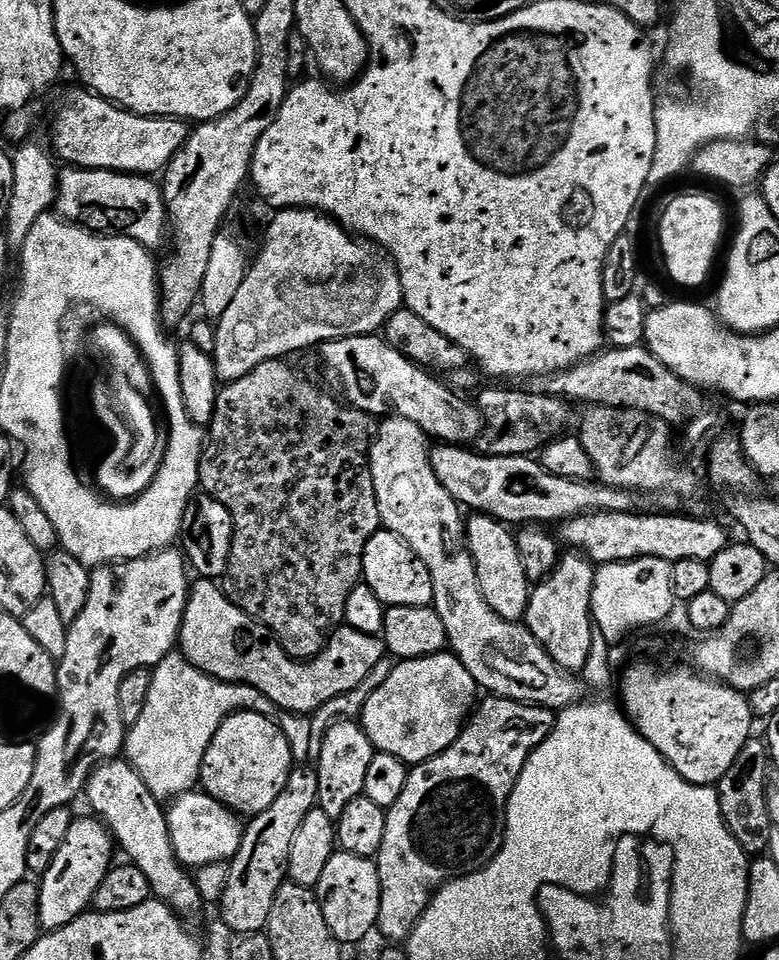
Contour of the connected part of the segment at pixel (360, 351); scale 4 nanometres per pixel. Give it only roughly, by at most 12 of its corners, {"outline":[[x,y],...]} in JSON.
{"outline":[[383,335],[318,353],[369,417],[437,441],[478,436],[478,412]]}

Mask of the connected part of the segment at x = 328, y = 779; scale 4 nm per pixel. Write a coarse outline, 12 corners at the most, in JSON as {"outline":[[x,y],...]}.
{"outline":[[356,720],[328,725],[316,803],[340,816],[363,796],[374,749]]}

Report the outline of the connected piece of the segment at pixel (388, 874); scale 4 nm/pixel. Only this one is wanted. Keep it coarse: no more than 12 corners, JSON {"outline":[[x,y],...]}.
{"outline":[[479,701],[409,771],[374,858],[376,928],[407,941],[499,854],[553,709]]}

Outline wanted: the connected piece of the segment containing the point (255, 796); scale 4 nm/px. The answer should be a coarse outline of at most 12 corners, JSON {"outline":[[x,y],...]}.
{"outline":[[235,712],[199,787],[244,818],[282,794],[294,761],[270,718]]}

